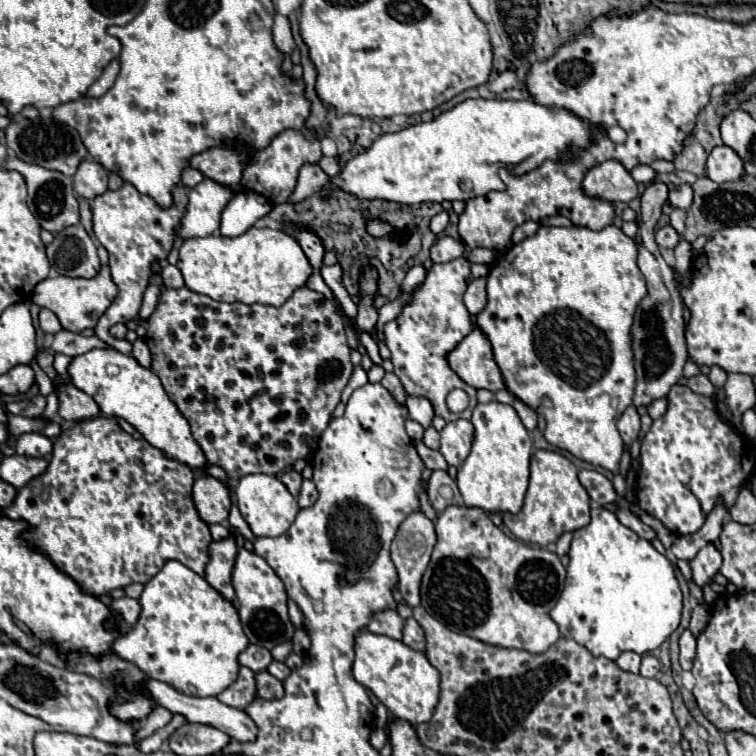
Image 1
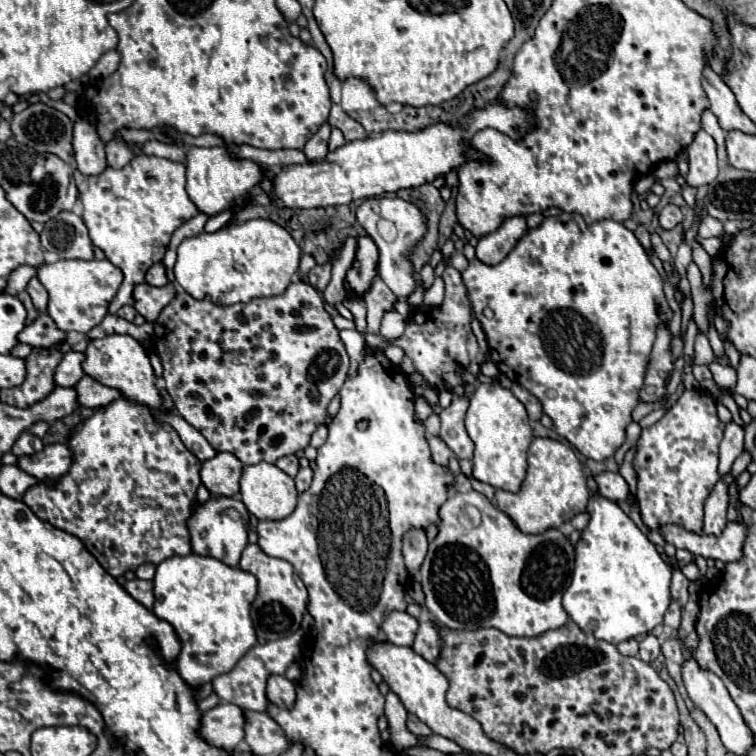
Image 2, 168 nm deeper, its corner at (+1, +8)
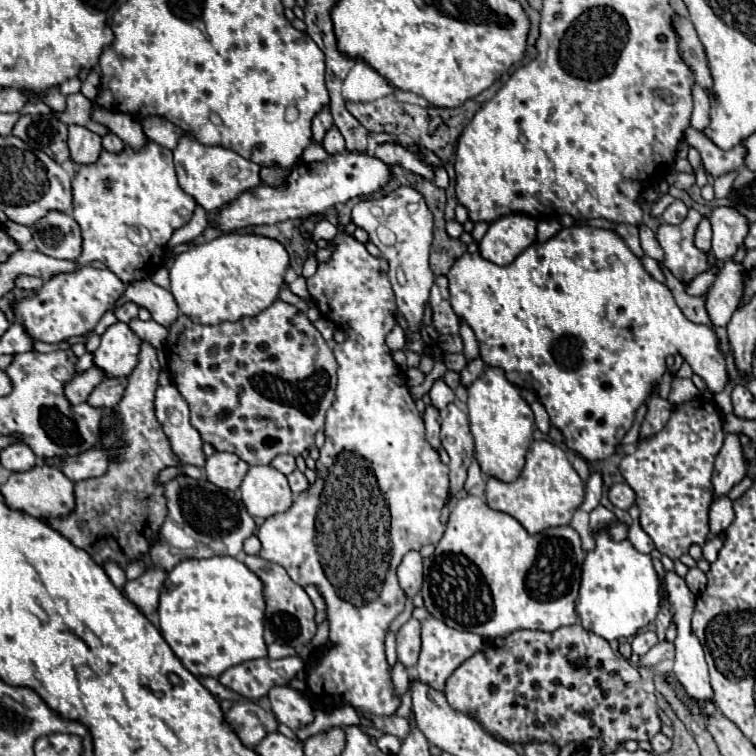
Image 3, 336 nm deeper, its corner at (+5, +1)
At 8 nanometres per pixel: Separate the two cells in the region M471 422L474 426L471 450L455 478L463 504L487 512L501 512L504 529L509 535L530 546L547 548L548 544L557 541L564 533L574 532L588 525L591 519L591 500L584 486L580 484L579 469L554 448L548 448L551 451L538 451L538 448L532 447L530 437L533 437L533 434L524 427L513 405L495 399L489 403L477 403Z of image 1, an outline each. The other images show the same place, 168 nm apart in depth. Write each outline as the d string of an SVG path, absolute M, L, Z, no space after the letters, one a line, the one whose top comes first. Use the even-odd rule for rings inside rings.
M495 399L489 403L477 403L471 415L471 422L474 426L471 450L464 464L459 467L455 478L458 490L462 494L463 504L468 507L478 507L487 512L519 513L524 505L529 486L530 459L535 449L530 439L533 434L524 427L513 405L507 405Z
M548 448L551 451L544 451L544 449L534 449L530 459L529 467L529 486L526 493L526 498L522 509L519 513L501 512L503 526L509 535L514 536L515 539L523 541L523 543L530 546L539 546L547 548L548 544L554 543L566 532L574 532L588 525L591 519L590 515L590 496L580 484L579 469L567 457L557 452L554 448Z

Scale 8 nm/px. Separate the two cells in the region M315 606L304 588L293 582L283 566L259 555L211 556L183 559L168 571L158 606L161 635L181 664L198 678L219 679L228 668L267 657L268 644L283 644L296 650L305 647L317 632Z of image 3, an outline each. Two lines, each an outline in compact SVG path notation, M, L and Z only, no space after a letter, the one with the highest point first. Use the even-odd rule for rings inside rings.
M241 557L183 559L168 571L160 594L158 629L191 674L214 680L228 668L267 657L265 613L263 581Z
M243 555L241 559L263 581L266 599L265 643L267 645L283 644L283 646L291 646L296 650L305 647L308 642L314 639L318 627L315 622L315 606L305 589L293 582L285 568L279 564L269 562L259 555Z

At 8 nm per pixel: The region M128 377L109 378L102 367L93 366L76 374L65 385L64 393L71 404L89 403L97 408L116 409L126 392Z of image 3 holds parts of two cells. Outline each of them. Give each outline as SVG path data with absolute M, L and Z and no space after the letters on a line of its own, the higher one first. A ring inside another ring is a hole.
M93 366L81 374L76 374L70 382L65 385L64 393L66 398L69 399L71 404L82 404L86 403L87 399L90 398L91 392L106 381L106 371L103 371L102 367Z
M108 377L106 381L101 382L93 389L86 403L97 408L103 407L115 410L126 392L127 383L128 377Z

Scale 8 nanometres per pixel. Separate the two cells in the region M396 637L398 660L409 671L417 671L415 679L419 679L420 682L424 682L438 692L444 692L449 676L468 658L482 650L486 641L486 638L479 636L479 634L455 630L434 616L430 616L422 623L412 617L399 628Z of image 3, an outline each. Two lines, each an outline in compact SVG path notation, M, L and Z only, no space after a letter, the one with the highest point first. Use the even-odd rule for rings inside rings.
M430 616L422 622L421 641L421 652L417 664L413 668L414 672L417 671L414 678L424 682L427 686L431 686L431 689L444 692L449 676L468 658L482 650L486 638L472 632L455 630L455 628L447 626L442 620Z
M412 617L396 634L397 658L409 671L417 664L421 652L421 630L421 621Z

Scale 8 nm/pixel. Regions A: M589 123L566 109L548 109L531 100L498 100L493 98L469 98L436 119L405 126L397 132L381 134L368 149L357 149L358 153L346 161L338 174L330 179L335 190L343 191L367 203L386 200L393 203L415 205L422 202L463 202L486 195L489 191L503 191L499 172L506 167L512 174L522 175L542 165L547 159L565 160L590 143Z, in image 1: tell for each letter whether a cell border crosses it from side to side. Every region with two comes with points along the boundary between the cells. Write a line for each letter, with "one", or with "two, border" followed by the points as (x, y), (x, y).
A: one

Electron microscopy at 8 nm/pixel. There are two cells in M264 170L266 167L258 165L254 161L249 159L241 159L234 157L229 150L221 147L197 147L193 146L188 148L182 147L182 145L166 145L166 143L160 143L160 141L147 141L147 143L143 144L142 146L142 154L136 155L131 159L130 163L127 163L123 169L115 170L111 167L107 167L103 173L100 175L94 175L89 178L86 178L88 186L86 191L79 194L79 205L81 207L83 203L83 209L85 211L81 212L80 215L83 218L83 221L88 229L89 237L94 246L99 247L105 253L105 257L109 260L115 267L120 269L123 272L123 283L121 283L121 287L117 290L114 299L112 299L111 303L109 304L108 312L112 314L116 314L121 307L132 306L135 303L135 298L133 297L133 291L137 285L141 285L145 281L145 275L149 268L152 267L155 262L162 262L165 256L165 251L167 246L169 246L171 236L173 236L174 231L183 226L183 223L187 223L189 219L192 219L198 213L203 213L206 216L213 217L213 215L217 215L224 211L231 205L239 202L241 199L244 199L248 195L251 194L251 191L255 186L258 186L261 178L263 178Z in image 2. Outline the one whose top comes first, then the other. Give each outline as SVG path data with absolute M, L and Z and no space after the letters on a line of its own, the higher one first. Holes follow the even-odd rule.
M151 140L143 144L142 154L185 164L187 195L196 205L197 210L209 218L250 195L252 189L258 186L266 170L266 167L254 161L234 157L229 150L221 147L188 146L186 149L182 145L166 145L166 143Z
M144 154L136 155L136 157L133 157L133 159L131 159L131 162L127 163L127 165L123 167L123 169L115 170L111 167L107 167L107 169L103 171L103 173L86 178L86 181L88 183L86 191L80 193L78 196L80 207L83 203L83 209L85 209L85 211L83 212L80 211L80 215L82 216L83 221L87 226L88 234L93 245L102 249L103 253L105 253L106 259L123 272L123 283L121 283L121 287L119 287L119 289L117 290L117 293L115 294L115 297L114 299L112 299L108 308L109 313L116 314L117 311L121 309L121 307L132 306L135 303L135 298L133 297L133 291L135 287L137 287L137 285L141 285L141 283L145 281L145 275L147 274L147 271L152 267L153 264L155 264L155 262L162 262L165 256L165 251L167 249L167 246L169 246L170 239L171 236L173 236L174 231L177 228L183 226L183 223L187 223L189 219L195 217L195 215L200 213L200 211L197 210L196 205L194 205L193 201L189 199L189 195L187 195L185 164L175 163L173 161L169 161L169 159L147 156Z

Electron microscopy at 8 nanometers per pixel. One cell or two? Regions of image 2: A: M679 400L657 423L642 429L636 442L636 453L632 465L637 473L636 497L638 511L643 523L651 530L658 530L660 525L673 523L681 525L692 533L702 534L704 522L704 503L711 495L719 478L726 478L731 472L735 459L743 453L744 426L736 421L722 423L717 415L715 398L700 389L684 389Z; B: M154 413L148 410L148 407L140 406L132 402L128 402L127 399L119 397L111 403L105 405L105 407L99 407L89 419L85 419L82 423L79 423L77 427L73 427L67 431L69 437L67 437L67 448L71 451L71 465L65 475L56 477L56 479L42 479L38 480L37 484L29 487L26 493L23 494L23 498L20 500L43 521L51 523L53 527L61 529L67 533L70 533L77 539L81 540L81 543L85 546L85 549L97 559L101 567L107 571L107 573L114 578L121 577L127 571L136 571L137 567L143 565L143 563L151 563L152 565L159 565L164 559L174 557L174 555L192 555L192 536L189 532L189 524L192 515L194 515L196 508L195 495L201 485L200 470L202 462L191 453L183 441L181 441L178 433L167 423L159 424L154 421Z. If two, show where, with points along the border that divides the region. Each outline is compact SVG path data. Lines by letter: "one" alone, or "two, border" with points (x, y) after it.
A: two, border (726, 424), (719, 443), (717, 474), (720, 477)
B: one

